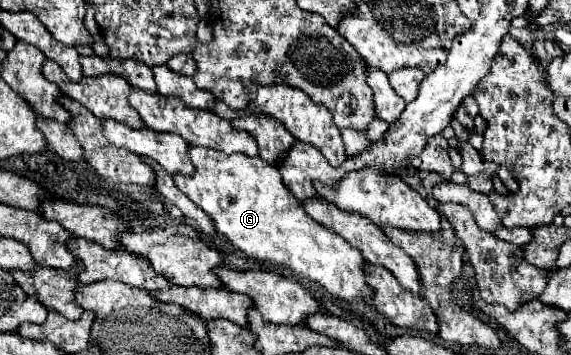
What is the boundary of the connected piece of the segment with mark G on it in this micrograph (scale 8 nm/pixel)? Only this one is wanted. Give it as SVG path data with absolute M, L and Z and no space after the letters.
M190 147L190 159L194 161L196 173L194 177L174 177L176 187L200 209L204 209L210 219L214 221L216 229L240 251L248 257L260 261L274 261L278 265L288 265L298 275L308 277L310 281L320 283L330 295L346 301L370 301L376 297L376 291L366 283L366 259L358 249L350 243L342 241L334 231L318 225L310 215L306 215L304 207L296 201L296 197L286 189L280 171L274 165L268 165L260 157L246 157L246 155L222 155L214 149Z

